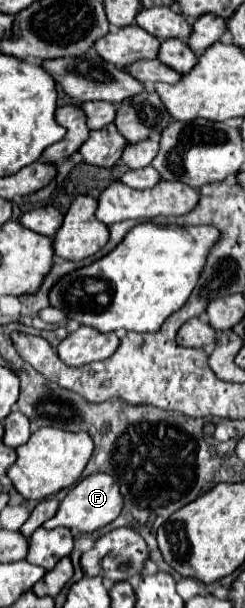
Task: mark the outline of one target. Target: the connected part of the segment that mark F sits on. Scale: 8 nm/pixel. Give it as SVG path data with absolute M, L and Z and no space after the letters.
M93 473L93 475L83 477L67 493L67 497L59 503L57 515L53 515L53 519L47 519L43 523L43 527L45 529L67 527L67 529L77 529L81 533L93 533L93 531L105 527L107 523L111 523L113 519L117 519L121 509L123 509L123 495L119 493L117 483L107 473Z

